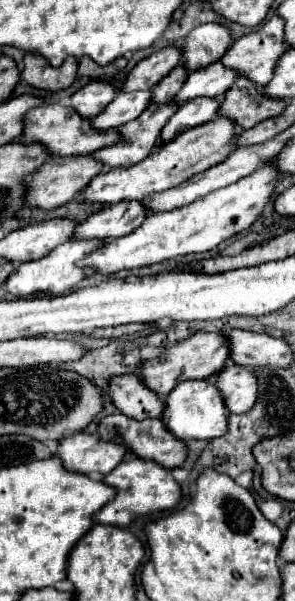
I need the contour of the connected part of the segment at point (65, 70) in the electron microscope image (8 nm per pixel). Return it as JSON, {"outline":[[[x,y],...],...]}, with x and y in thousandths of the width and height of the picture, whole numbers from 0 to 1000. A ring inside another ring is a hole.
{"outline":[[[85,90],[85,113],[71,130],[139,150],[214,150],[234,146],[261,126],[261,97],[227,97],[200,113],[180,113],[132,90]]]}

